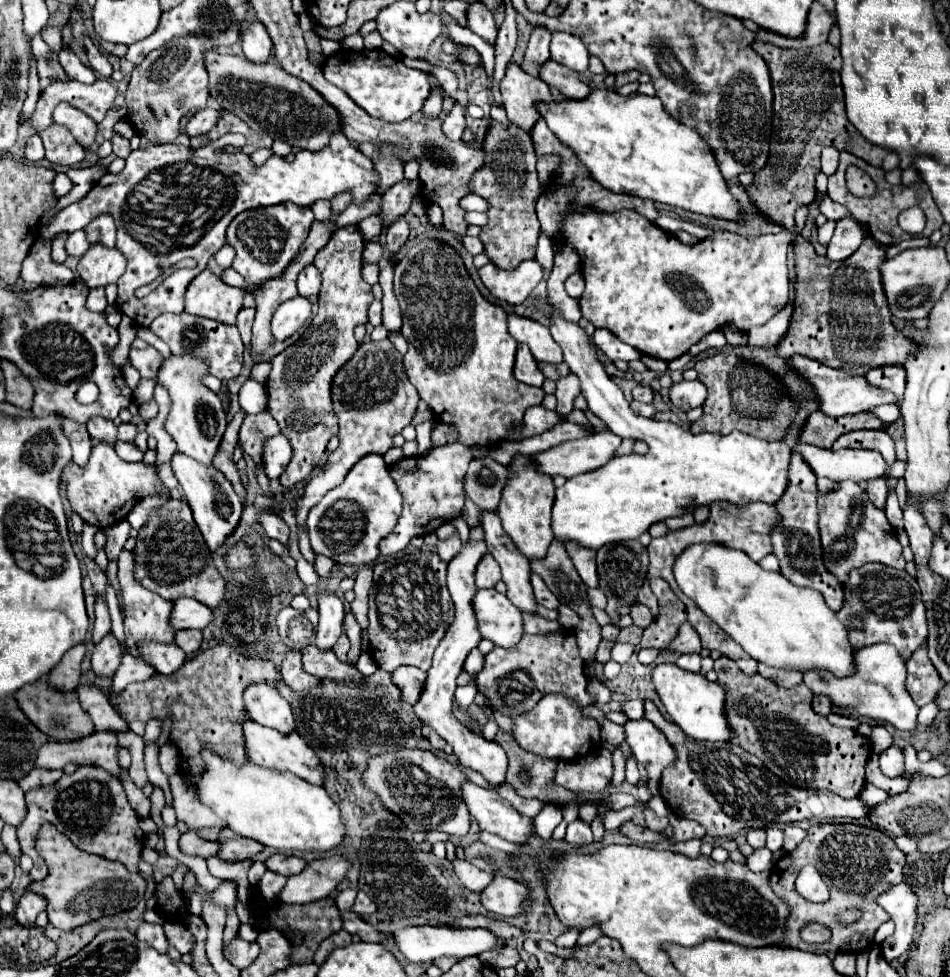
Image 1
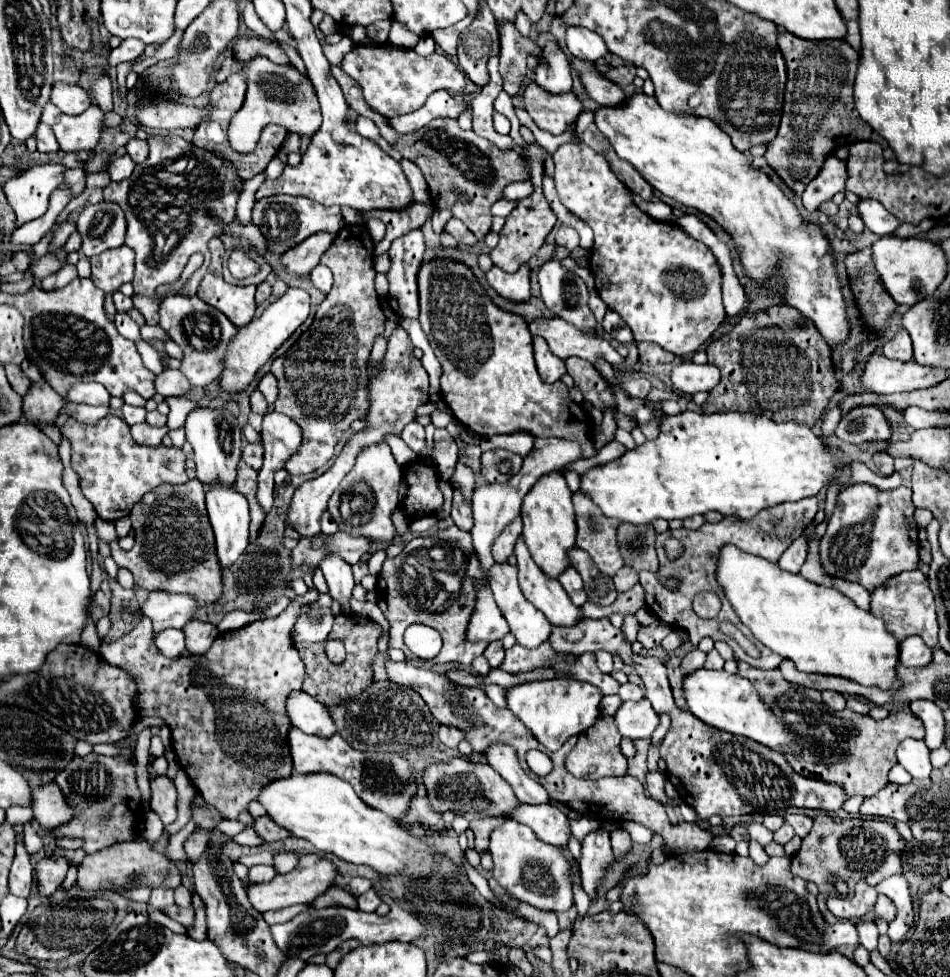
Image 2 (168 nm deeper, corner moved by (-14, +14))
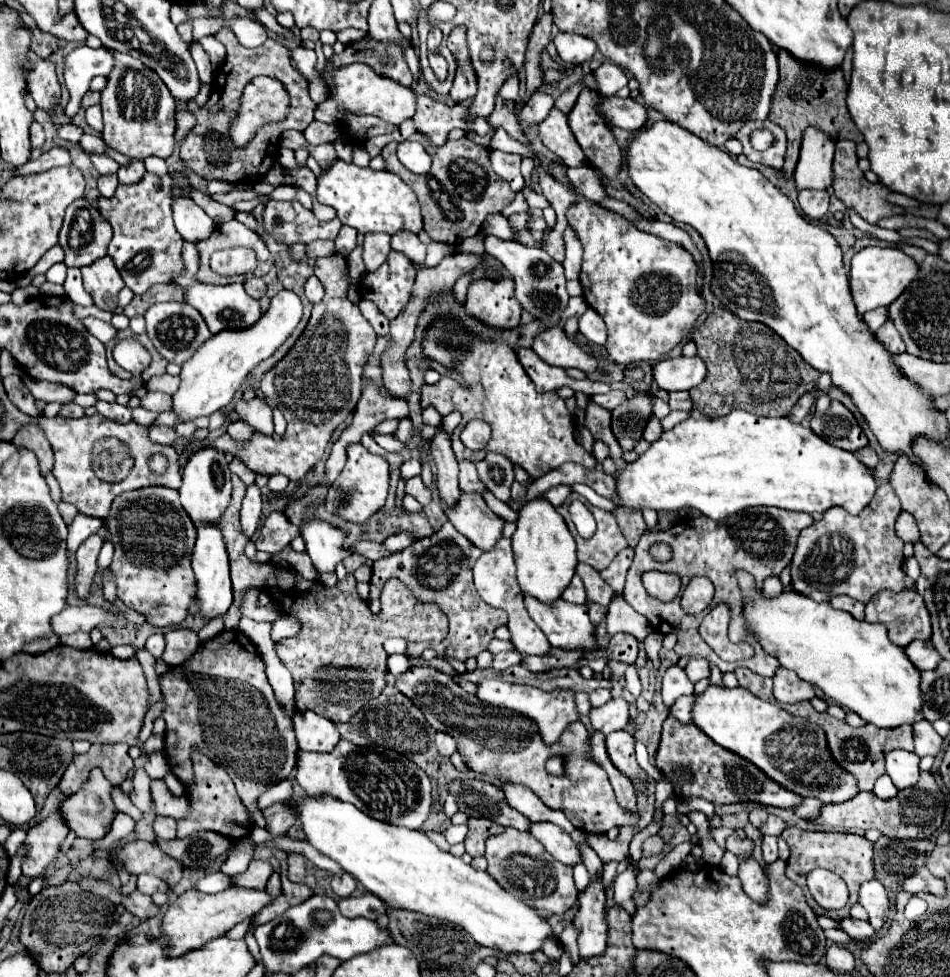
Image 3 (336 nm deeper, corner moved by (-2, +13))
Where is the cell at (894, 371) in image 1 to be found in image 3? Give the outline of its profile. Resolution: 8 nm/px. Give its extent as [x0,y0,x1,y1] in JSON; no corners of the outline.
[875,321,905,355]

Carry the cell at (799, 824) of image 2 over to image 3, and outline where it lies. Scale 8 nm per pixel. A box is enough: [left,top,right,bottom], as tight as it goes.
[761,815,787,837]

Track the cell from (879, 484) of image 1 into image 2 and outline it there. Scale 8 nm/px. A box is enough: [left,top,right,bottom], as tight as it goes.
[873,452,893,476]

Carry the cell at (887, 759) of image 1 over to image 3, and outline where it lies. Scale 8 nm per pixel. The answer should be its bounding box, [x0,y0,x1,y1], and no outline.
[887,749,919,789]

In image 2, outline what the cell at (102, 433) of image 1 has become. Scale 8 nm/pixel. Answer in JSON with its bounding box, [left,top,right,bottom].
[65,384,109,406]

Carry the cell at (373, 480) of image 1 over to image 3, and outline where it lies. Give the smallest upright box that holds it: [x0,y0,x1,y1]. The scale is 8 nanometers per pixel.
[325,443,389,523]

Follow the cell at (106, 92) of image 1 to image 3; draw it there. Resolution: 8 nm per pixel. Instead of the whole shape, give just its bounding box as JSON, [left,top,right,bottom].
[85,105,103,131]

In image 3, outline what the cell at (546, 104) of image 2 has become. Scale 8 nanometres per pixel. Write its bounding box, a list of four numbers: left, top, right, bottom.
[537,107,585,167]

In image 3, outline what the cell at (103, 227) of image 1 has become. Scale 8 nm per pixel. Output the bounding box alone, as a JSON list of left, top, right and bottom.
[59,199,111,267]

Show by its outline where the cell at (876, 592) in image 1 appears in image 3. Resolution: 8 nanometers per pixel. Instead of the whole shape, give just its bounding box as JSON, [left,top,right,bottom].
[865,589,931,647]

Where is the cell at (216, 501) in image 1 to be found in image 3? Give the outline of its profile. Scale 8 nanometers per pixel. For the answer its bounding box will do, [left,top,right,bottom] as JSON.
[193,523,233,619]

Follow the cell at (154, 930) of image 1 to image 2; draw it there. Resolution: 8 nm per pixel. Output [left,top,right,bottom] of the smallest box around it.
[149,888,173,910]

